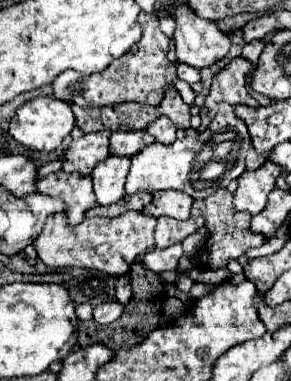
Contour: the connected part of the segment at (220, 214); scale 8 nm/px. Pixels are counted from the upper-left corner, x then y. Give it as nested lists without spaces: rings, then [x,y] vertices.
[[[220,188],[216,194],[208,196],[206,200],[202,200],[202,206],[200,206],[200,214],[198,214],[198,202],[194,204],[194,218],[202,216],[206,220],[206,228],[210,232],[206,244],[200,248],[198,252],[198,262],[210,270],[218,270],[218,268],[224,268],[228,264],[228,260],[236,260],[238,256],[246,254],[250,248],[256,248],[256,246],[262,246],[266,242],[266,238],[262,234],[254,234],[250,230],[250,214],[246,212],[238,212],[234,210],[232,206],[232,192],[228,192],[226,188]]]

